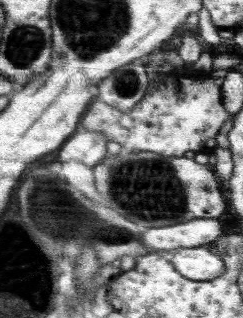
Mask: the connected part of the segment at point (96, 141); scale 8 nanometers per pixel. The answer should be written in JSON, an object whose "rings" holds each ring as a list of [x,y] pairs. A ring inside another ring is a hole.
{"rings":[[[84,130],[73,133],[59,150],[59,160],[69,162],[75,160],[85,166],[94,167],[107,155],[106,143],[108,138],[100,132]]]}

